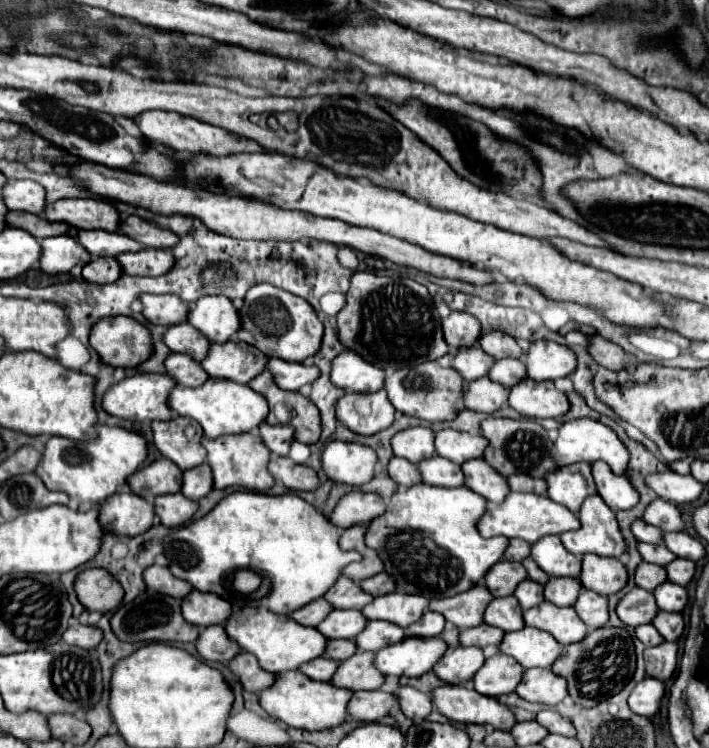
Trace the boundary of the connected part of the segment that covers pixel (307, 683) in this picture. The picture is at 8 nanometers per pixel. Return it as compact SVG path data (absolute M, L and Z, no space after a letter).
M283 672L271 688L259 692L259 702L269 716L285 722L287 726L305 730L325 730L339 726L347 720L347 704L351 696L351 690L337 688L331 682L315 682L301 672Z

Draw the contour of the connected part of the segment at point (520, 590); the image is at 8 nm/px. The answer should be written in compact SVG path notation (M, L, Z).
M529 578L523 580L523 582L517 586L515 596L517 596L517 600L521 602L521 608L523 608L523 610L529 610L529 608L533 608L533 606L539 606L539 604L545 600L545 596L543 596L543 586L537 584L537 582L533 582L533 580L529 580Z

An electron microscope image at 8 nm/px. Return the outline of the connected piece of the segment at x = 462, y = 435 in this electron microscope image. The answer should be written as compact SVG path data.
M441 430L435 434L437 454L455 464L481 458L487 444L489 440L483 438L481 434L467 434L467 432L457 432L457 430Z

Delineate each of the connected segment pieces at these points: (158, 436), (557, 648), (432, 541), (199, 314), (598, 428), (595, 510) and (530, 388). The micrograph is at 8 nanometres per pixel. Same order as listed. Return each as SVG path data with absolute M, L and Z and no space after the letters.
M179 416L179 440L171 440L171 422L153 422L153 436L157 450L165 458L173 460L181 470L205 462L205 450L201 450L203 430L195 420Z
M531 626L505 634L499 650L513 656L523 668L551 668L563 654L563 646L549 632L541 632Z
M415 484L407 490L399 490L387 502L387 512L369 524L365 542L377 550L385 564L385 572L397 582L397 590L405 594L419 594L425 598L449 598L477 586L485 578L489 568L503 558L509 538L483 538L477 530L477 518L485 514L487 502L467 486L461 488L437 488L431 484Z
M203 296L189 310L189 324L201 330L211 342L227 342L237 334L241 318L227 296Z
M579 418L579 420L565 422L559 428L559 438L555 440L553 460L559 466L567 466L567 464L575 464L575 462L595 462L595 460L603 460L603 462L609 464L609 468L615 474L625 474L625 466L629 464L629 452L625 450L625 444L617 438L617 434L609 426L601 424L599 420Z
M591 496L579 510L581 528L561 534L563 546L577 556L597 554L619 558L627 552L627 542L619 530L615 512L601 496Z
M531 378L509 390L509 406L527 418L561 418L571 408L565 392L557 390L551 380L535 382Z

